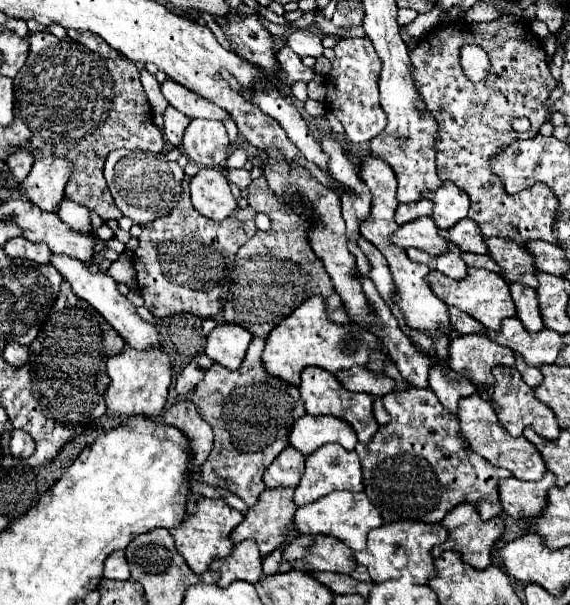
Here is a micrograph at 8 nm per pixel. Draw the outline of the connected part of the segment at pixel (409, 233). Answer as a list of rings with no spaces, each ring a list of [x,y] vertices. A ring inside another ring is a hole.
[[[422,217],[398,227],[398,231],[390,235],[390,241],[402,249],[416,247],[430,255],[440,255],[448,251],[448,241],[438,235],[438,227],[434,225],[432,217]]]

